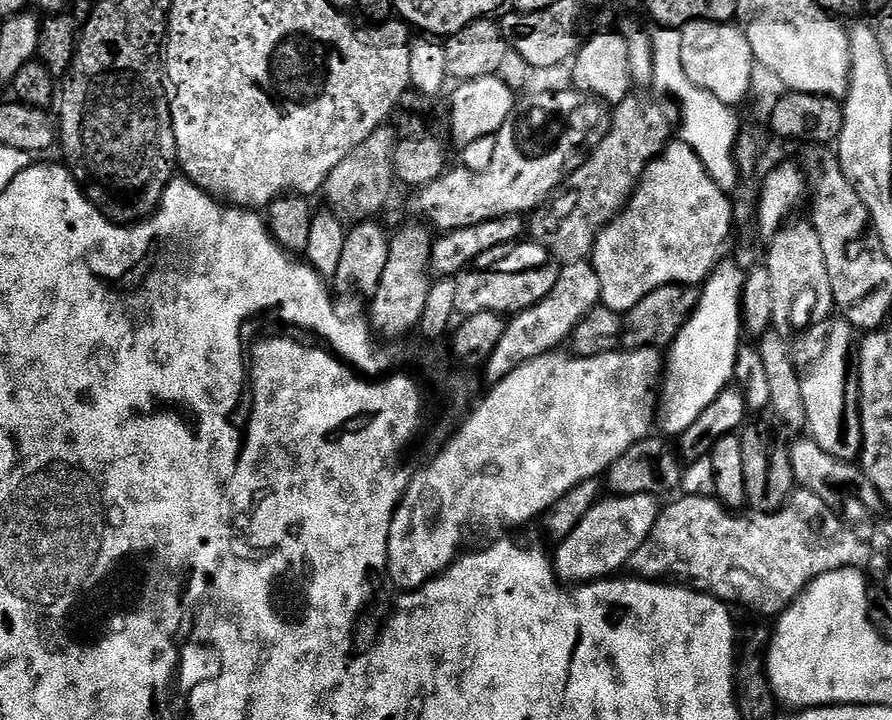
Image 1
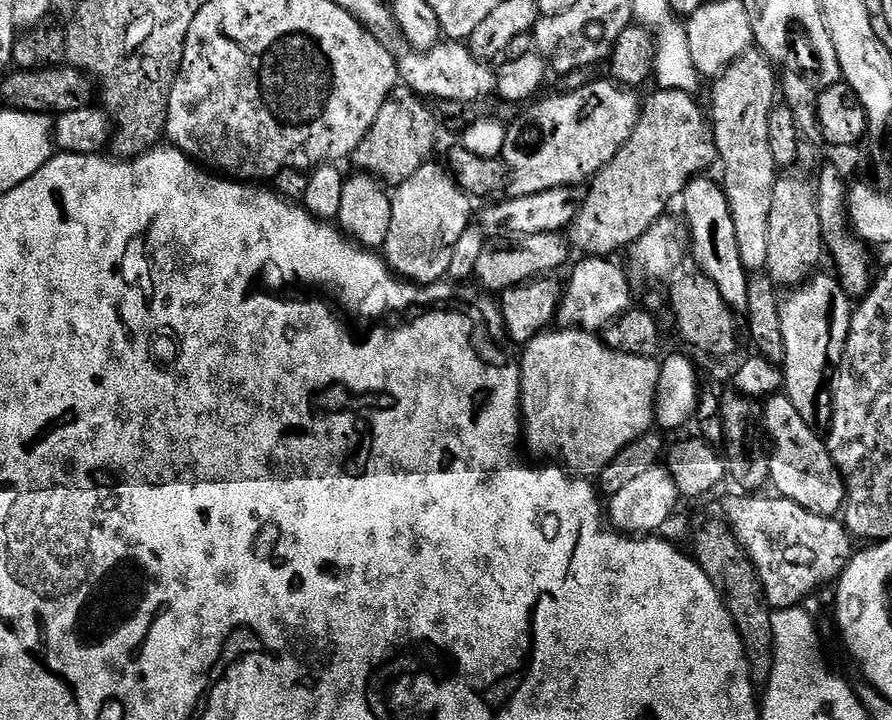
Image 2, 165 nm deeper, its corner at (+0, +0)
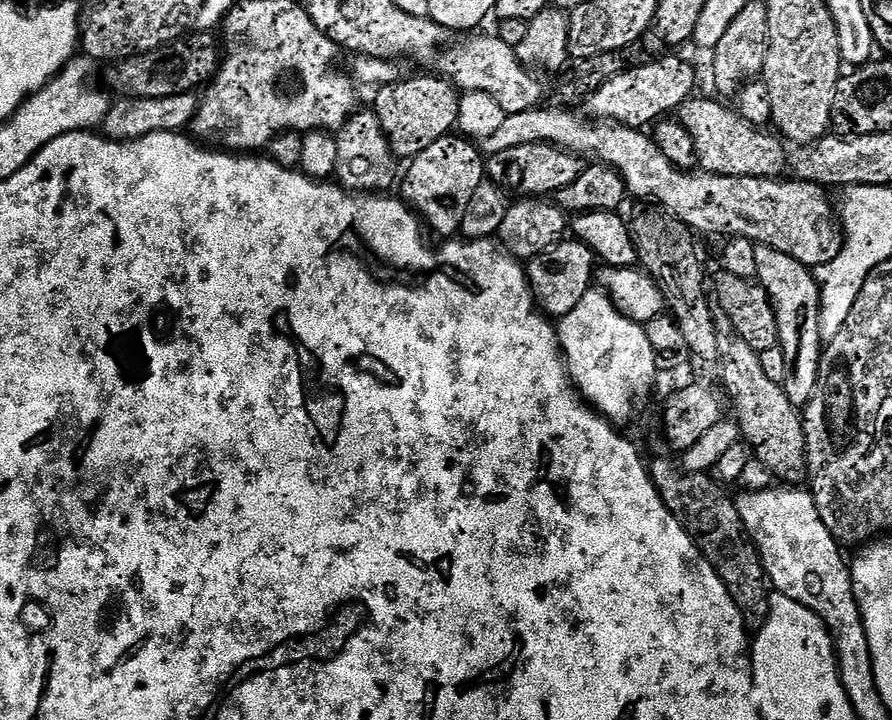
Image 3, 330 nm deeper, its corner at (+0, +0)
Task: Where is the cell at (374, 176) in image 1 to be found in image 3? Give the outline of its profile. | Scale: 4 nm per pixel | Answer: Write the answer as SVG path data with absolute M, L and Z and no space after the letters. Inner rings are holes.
M439 75L401 78L396 84L385 84L376 96L374 111L396 158L422 154L426 146L434 146L438 138L449 135L457 127L461 93L451 80Z

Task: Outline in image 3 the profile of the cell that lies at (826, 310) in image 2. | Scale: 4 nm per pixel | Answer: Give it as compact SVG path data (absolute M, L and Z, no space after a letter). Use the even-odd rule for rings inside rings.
M756 244L754 253L757 267L755 279L768 291L768 296L776 307L779 347L783 348L786 354L784 393L788 395L790 402L797 406L807 405L816 389L820 360L826 347L820 329L820 284L809 265L798 262L798 258L790 254L782 254L782 250Z

